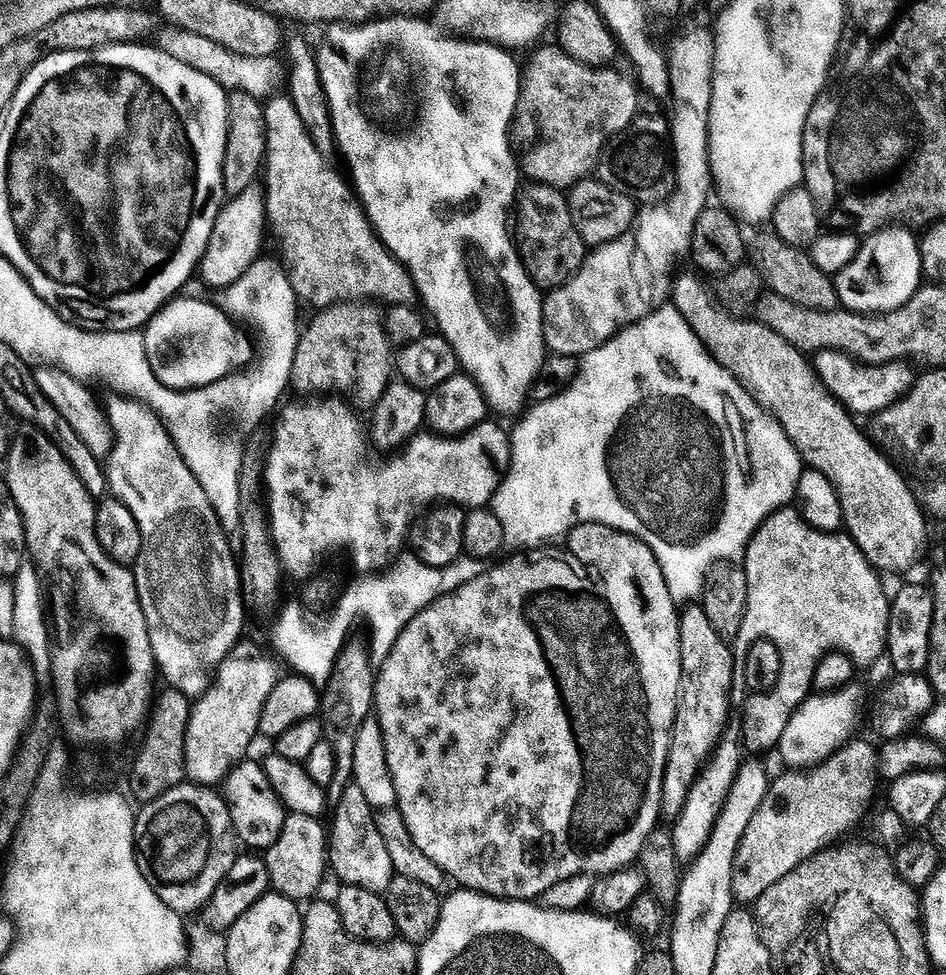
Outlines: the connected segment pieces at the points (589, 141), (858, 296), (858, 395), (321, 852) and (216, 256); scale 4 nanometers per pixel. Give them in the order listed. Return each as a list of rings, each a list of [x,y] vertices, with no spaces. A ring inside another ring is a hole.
[[[559,46],[537,47],[528,68],[523,69],[520,81],[520,101],[516,104],[516,114],[510,129],[510,141],[518,157],[521,173],[529,181],[549,184],[552,188],[571,190],[578,181],[585,179],[588,172],[597,167],[597,157],[604,151],[605,144],[618,135],[630,122],[636,119],[636,92],[632,84],[620,72],[612,72],[611,67],[587,68],[582,62],[572,61]],[[572,68],[580,77],[571,80]]]
[[[885,230],[869,235],[874,248],[861,243],[858,254],[846,270],[834,277],[834,296],[845,309],[861,314],[892,312],[900,308],[922,287],[920,246],[917,237],[908,230]]]
[[[817,352],[814,367],[820,381],[828,387],[831,396],[835,396],[849,413],[860,416],[872,416],[875,412],[884,414],[892,404],[906,396],[914,385],[914,375],[900,362],[892,362],[884,367],[869,366],[860,363],[846,352]]]
[[[288,814],[284,817],[282,834],[278,834],[278,842],[267,849],[263,857],[268,868],[268,882],[273,893],[285,896],[297,902],[308,902],[319,893],[325,883],[324,871],[330,868],[328,859],[329,833],[320,825],[321,821],[312,816]]]
[[[263,187],[260,188],[244,188],[240,193],[237,194],[236,197],[229,199],[227,203],[221,207],[220,213],[218,214],[218,218],[214,222],[214,234],[210,234],[210,242],[208,243],[206,254],[203,255],[202,260],[200,261],[200,267],[198,269],[199,275],[202,274],[203,280],[210,286],[214,286],[216,288],[220,288],[220,290],[227,289],[230,285],[233,284],[234,281],[238,280],[242,274],[246,271],[247,268],[250,267],[252,263],[257,261],[263,252],[262,246],[264,244],[264,232],[266,236],[266,229],[269,227],[270,221],[268,219],[268,205],[266,203],[266,192]]]

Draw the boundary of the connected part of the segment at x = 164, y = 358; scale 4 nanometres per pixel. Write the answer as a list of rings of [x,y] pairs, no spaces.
[[[173,298],[153,316],[150,323],[143,329],[146,358],[149,359],[150,370],[156,375],[158,382],[173,390],[187,390],[204,388],[216,380],[228,375],[230,368],[224,364],[216,364],[216,355],[223,348],[232,344],[232,325],[223,307],[215,308],[204,300],[180,300],[184,298]]]

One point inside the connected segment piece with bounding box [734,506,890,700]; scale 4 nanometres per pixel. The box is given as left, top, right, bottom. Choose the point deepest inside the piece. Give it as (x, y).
(815, 592)

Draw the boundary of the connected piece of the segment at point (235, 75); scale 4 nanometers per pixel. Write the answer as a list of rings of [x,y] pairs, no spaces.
[[[166,26],[161,29],[158,36],[158,47],[161,52],[170,54],[180,62],[184,62],[192,69],[214,78],[225,91],[246,92],[259,100],[268,100],[275,97],[288,80],[288,72],[284,63],[276,56],[262,56],[260,58],[250,58],[249,56],[234,54],[225,47],[218,46],[217,43],[208,38],[202,38],[192,31],[184,31],[175,26]]]

